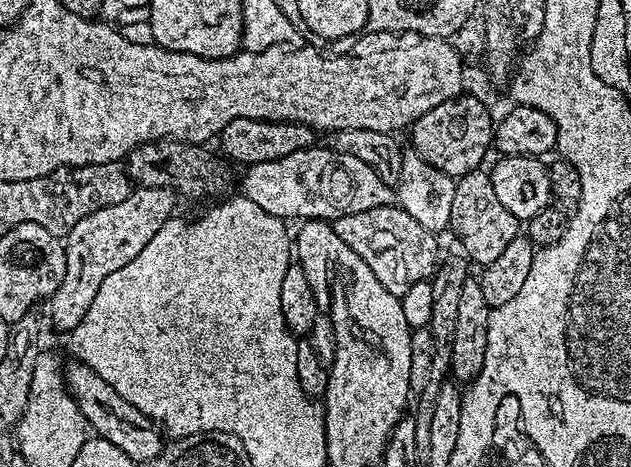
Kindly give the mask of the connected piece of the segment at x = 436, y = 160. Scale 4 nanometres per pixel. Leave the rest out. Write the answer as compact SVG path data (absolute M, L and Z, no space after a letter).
M464 93L455 99L442 102L413 123L409 129L412 148L423 159L448 176L458 179L478 170L494 142L495 117L477 97Z

